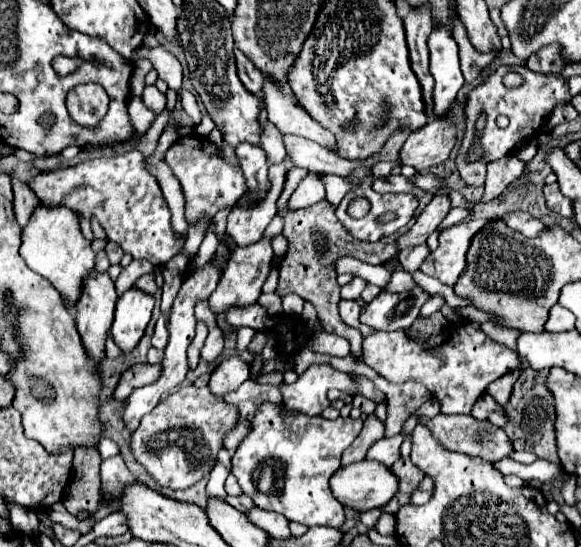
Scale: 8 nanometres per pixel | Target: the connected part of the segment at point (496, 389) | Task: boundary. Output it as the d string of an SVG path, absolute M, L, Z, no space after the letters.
M513 370L513 372L505 374L503 378L491 382L491 384L487 386L487 392L493 396L493 400L495 400L497 404L501 404L501 406L507 404L507 398L511 398L511 390L513 390L515 382L519 380L519 374L521 374L519 370Z

